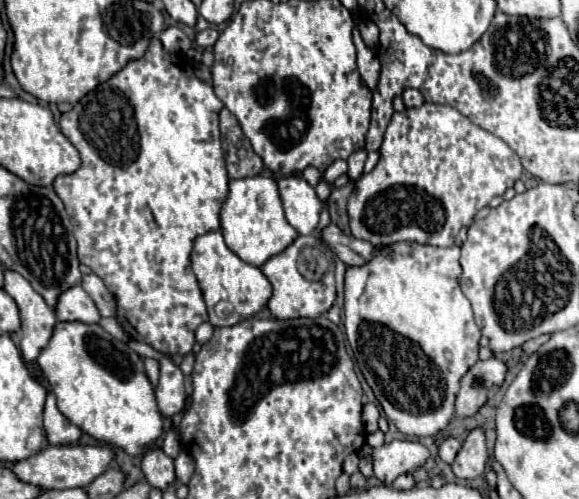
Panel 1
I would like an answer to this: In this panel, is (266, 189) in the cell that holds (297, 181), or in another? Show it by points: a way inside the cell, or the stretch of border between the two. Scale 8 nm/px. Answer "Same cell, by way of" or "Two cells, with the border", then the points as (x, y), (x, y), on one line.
Two cells, with the border (277, 178), (279, 196), (283, 203), (285, 216), (289, 224), (298, 232), (298, 235)

